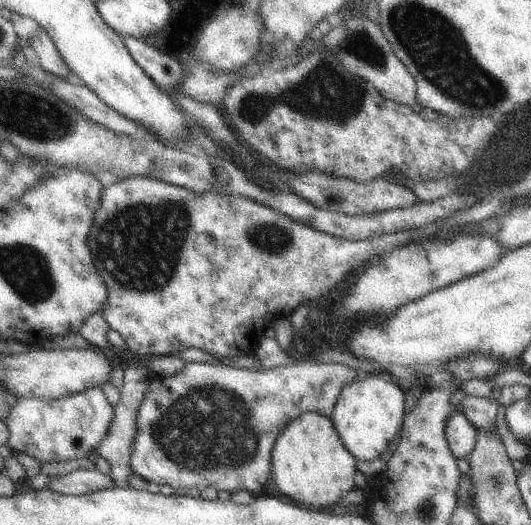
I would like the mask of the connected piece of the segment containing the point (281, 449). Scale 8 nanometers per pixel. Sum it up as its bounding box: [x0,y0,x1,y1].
[271,411,360,508]

